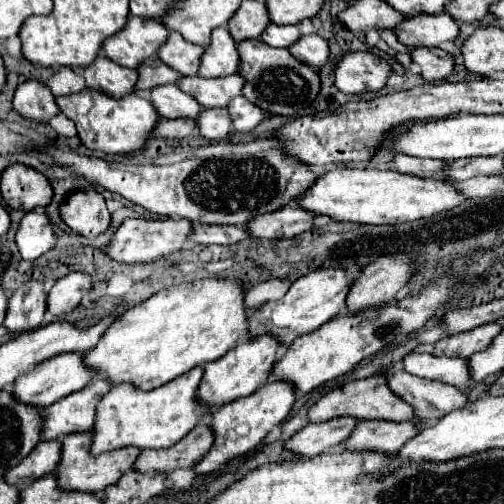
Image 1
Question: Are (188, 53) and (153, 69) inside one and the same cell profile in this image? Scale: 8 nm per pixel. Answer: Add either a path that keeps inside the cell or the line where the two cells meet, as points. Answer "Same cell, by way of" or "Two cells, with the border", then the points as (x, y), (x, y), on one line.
Two cells, with the border (156, 55), (166, 66), (169, 66), (170, 68), (172, 68), (172, 70), (179, 72), (180, 74), (182, 74), (183, 77)

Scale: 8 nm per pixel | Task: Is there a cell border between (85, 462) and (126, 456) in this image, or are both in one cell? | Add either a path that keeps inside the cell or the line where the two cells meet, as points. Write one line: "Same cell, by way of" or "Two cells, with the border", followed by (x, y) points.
Same cell, by way of (92, 466)

